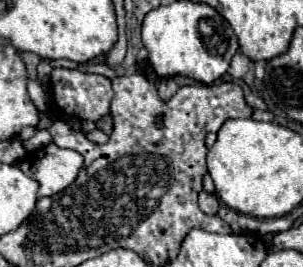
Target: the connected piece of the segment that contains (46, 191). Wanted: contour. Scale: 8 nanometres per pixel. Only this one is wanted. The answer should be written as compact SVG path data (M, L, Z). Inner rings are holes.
M49 143L49 145L43 147L41 151L33 153L33 155L27 157L27 159L23 159L23 161L19 163L19 167L23 169L25 175L29 175L31 179L35 179L35 181L39 183L39 193L37 193L37 195L39 195L39 197L49 197L49 195L55 195L55 193L63 191L65 187L69 187L69 185L75 181L77 173L79 173L81 167L83 167L83 157L81 157L77 151L73 151L73 149L61 149L61 147L57 147L55 143Z

